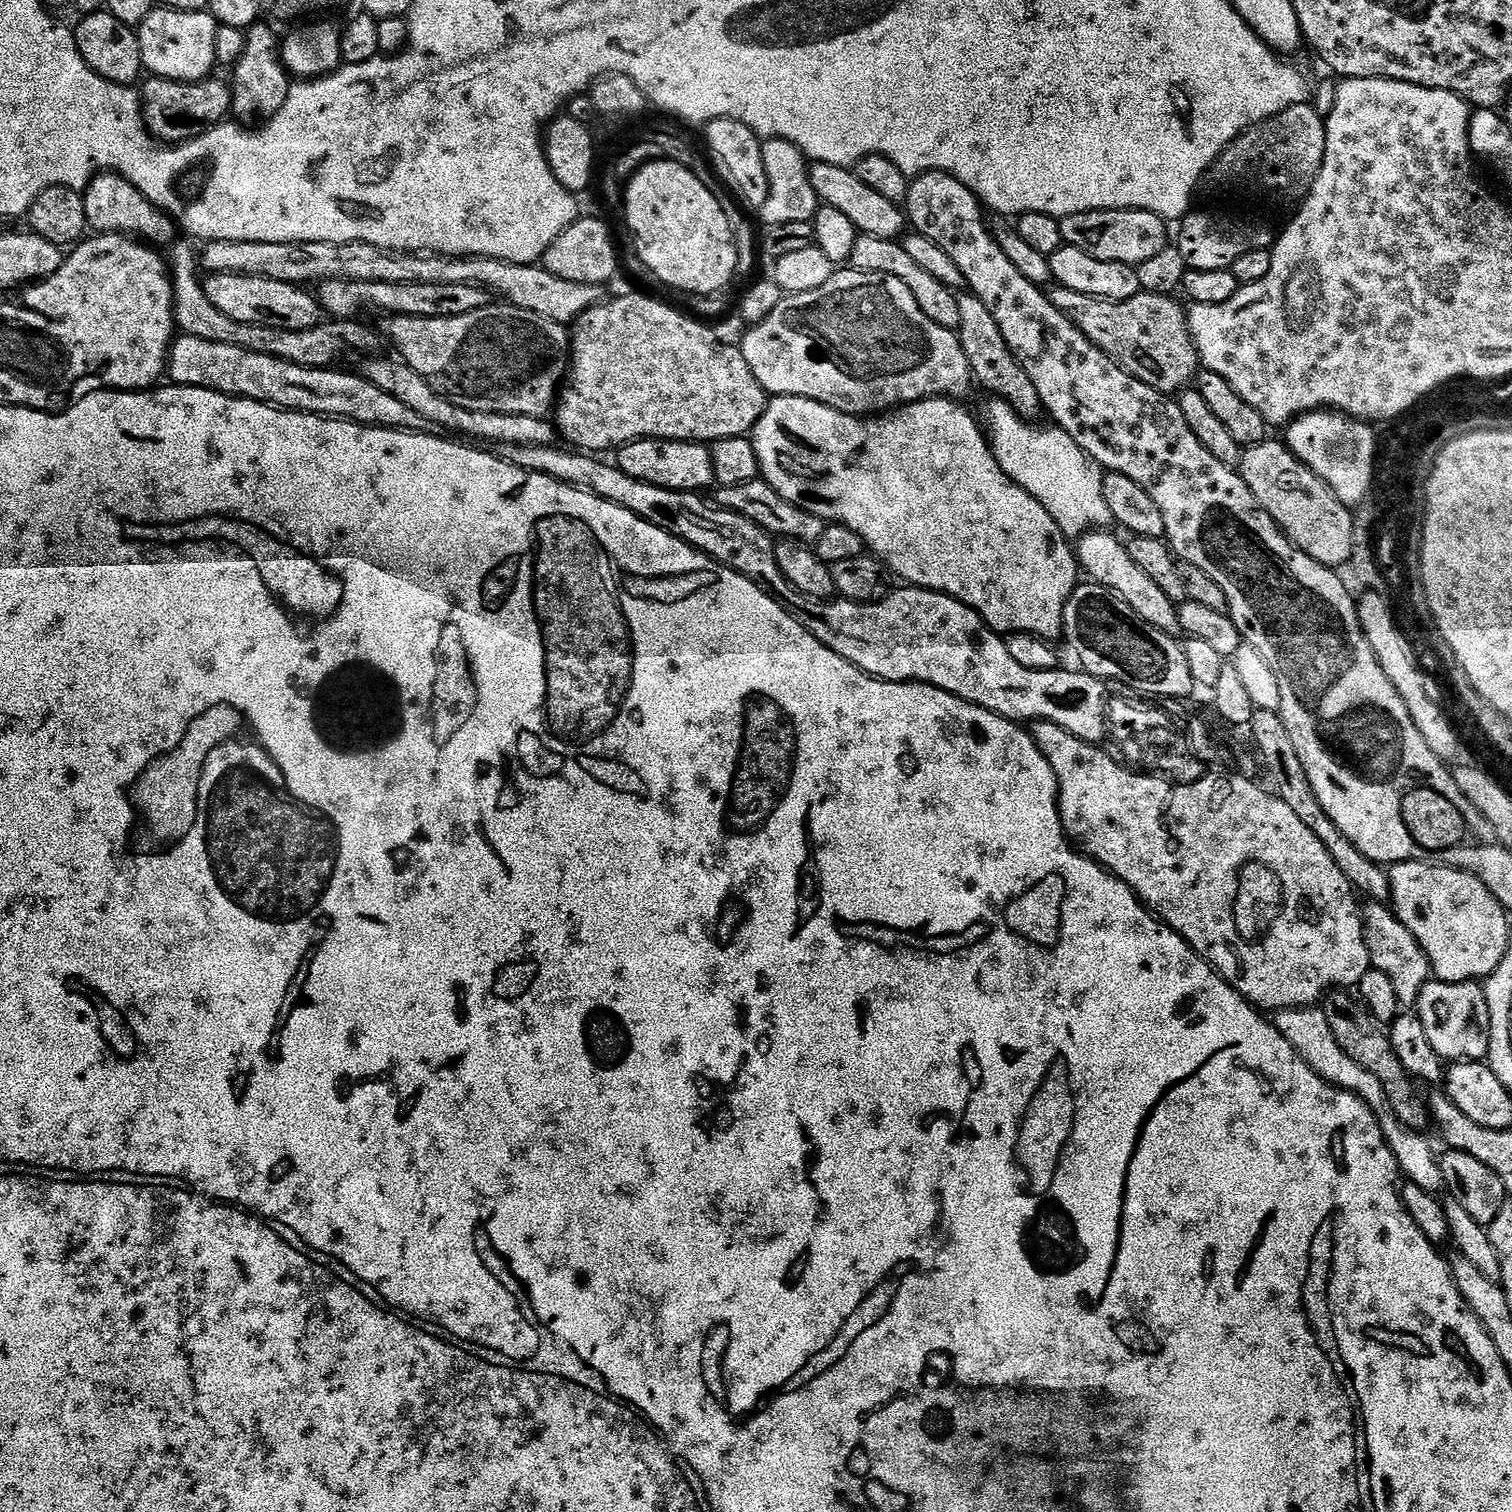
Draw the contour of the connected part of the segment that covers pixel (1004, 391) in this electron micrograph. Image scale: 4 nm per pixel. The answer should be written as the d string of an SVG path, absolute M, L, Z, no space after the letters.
M971 294L961 295L958 299L958 322L960 323L958 335L960 345L966 354L966 362L970 362L972 379L980 384L995 399L1005 400L1023 420L1035 421L1036 415L1041 415L1042 405L1038 398L1038 390L1034 390L1034 382L1030 382L1030 374L1022 370L1018 358L1006 346L1006 338L1002 338L1002 330L998 330L998 322L986 310L976 296Z

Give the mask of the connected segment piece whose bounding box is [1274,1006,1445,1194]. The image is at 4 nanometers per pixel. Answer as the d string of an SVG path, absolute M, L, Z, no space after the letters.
M1323 1007L1282 1008L1275 1013L1274 1023L1278 1034L1282 1034L1282 1038L1286 1038L1290 1046L1294 1046L1296 1053L1304 1059L1306 1066L1310 1066L1310 1070L1314 1070L1314 1074L1318 1074L1335 1088L1346 1090L1366 1102L1366 1106L1376 1116L1378 1126L1398 1162L1401 1177L1407 1183L1422 1186L1422 1190L1433 1194L1445 1191L1438 1152L1432 1149L1432 1144L1424 1137L1423 1131L1407 1128L1394 1114L1390 1098L1386 1098L1386 1090L1382 1090L1382 1082L1378 1082L1378 1077L1370 1074L1370 1070L1365 1070L1363 1066L1358 1066L1358 1062L1354 1062L1354 1058L1350 1058L1350 1054L1346 1054L1346 1050L1338 1046L1338 1038L1334 1038L1334 1033L1330 1031L1330 1022L1326 1022Z

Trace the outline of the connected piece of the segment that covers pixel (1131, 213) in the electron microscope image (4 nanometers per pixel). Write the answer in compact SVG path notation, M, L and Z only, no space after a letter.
M1103 208L1097 212L1079 212L1060 220L1065 244L1086 250L1090 258L1102 258L1102 262L1126 262L1130 265L1154 258L1158 250L1169 247L1169 225L1158 214L1144 212L1140 208Z

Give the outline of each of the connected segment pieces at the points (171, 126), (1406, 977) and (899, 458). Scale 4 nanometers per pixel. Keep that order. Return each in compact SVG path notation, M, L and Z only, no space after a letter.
M152 76L143 81L142 107L144 124L153 138L168 146L194 140L210 128L225 123L232 110L232 89L226 83L209 78L198 82L178 82L161 76Z
M1368 902L1363 905L1364 937L1366 950L1370 952L1372 967L1382 970L1382 974L1390 974L1390 982L1394 982L1394 991L1398 993L1401 1009L1415 1009L1418 998L1422 994L1422 986L1430 979L1428 956L1420 943L1402 926L1395 911L1384 902Z
M772 396L764 408L762 418L758 418L756 427L752 429L750 439L758 454L761 477L767 484L774 486L774 490L778 490L778 494L782 494L786 502L794 502L794 506L822 518L828 524L841 524L854 530L854 534L862 538L865 549L883 562L892 571L893 577L900 579L901 576L905 585L929 588L932 592L953 596L958 602L970 606L987 622L989 628L998 633L1029 632L1049 642L1055 641L1055 636L1059 637L1064 631L1066 602L1078 583L1078 561L1073 545L1064 531L1056 525L1056 520L1046 514L1043 506L1002 471L994 458L981 421L977 417L976 421L960 404L963 403L952 398L933 398L905 404L887 414L861 418L847 416L810 398Z

